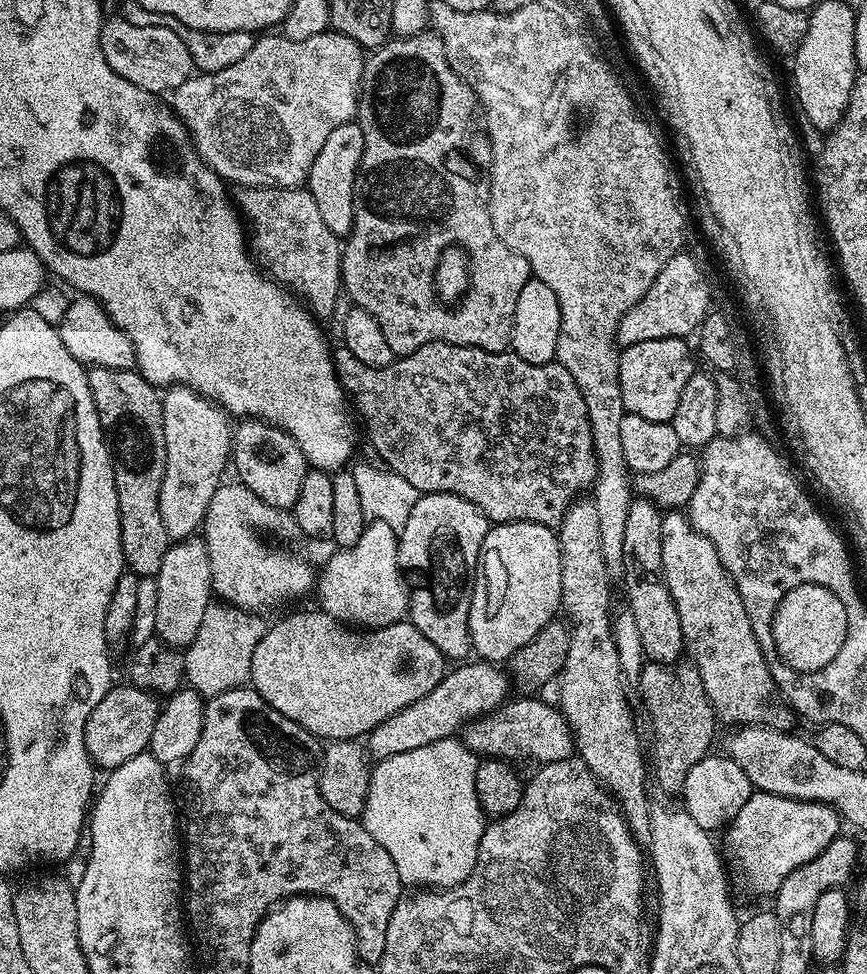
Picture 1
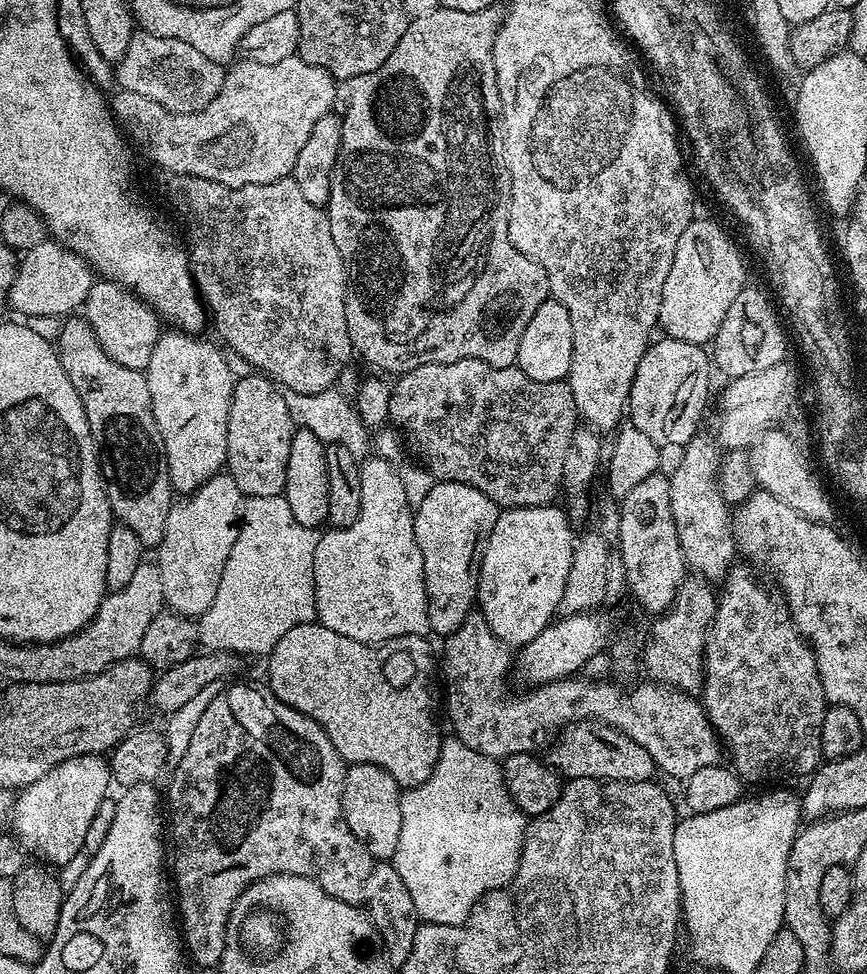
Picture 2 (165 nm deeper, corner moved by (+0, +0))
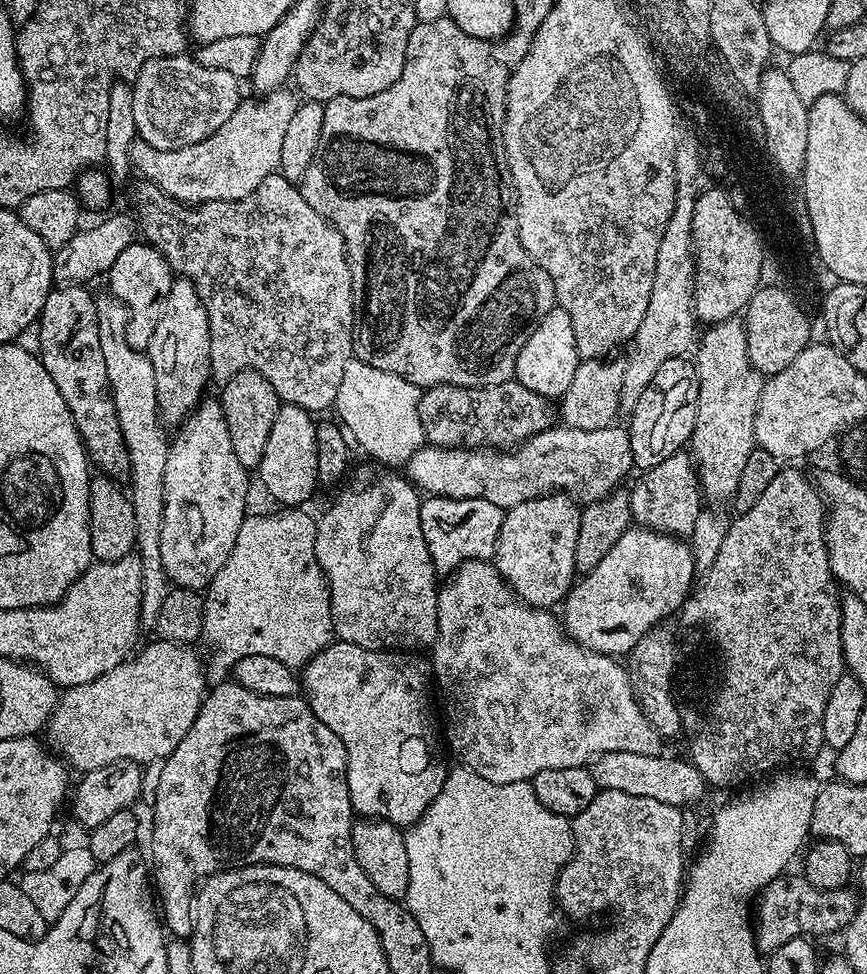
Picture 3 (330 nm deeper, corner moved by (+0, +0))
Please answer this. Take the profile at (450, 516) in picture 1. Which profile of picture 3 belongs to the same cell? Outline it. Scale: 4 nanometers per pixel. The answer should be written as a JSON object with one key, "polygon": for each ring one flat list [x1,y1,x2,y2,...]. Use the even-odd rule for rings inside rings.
{"polygon":[[428,496,420,502,422,538,426,538,428,553,437,573,455,573,468,560,491,561,496,555,496,543,504,521,505,509,482,498,450,498]]}

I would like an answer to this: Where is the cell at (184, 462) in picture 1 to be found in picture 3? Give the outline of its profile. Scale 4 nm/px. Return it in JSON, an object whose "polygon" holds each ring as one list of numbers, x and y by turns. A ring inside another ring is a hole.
{"polygon":[[173,279,170,295,166,298,166,306,162,306,162,318,158,318,158,326,154,330,154,338,150,338,146,355,150,366,154,366,154,386,160,407,160,419,165,425,179,426,188,419,190,413,205,399,204,392,210,385,212,375,210,366,210,322,206,314,206,306,202,306,202,298,198,290,189,280]]}

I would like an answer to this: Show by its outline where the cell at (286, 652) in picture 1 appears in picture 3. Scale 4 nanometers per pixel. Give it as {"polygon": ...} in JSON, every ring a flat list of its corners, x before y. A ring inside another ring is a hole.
{"polygon":[[337,639,335,642,324,647,320,653,318,653,311,662,304,665,302,669,303,695,306,697,309,706,314,710,316,717,322,722,326,722,326,726,330,726,330,730,334,730,334,734,338,734,338,738,342,742,342,746,348,755,348,789,350,790,350,798,352,799,352,811,357,817,385,820,388,824,397,826,414,825,420,821,422,814,434,802,434,798,438,798,438,794,444,785,446,767,444,768,444,756,440,753,442,740,438,735,437,721,436,724,432,721,432,708,428,705,430,664,425,657,423,660,422,657,416,655,420,654,409,654,404,650,363,648,362,646,354,646,345,640]]}

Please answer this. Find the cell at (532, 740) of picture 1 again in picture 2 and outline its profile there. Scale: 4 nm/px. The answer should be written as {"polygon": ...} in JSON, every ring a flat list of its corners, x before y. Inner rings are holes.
{"polygon":[[580,720,576,724,569,724,555,737,547,752,547,763,565,781,594,778,614,782,642,782,652,780,658,772,650,754,646,754,646,750,642,750,642,746,634,742,634,738,626,738,626,734,611,728,609,724,600,724,597,720]]}

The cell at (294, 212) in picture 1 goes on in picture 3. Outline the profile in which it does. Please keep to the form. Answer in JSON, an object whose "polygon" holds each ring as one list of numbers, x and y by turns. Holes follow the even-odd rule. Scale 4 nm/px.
{"polygon":[[273,174,262,178,262,182,246,198,237,200,215,200,205,204,189,206,180,203,170,194,162,191,158,185,149,180,137,179,132,188,132,204,136,207,135,219,138,221,139,231,143,239,166,258,166,262,177,277,189,280,198,290,202,298,202,306,206,306,206,314,210,322,210,366,211,379,223,384,242,370,252,369,262,374,274,386,275,393,285,404,296,405,313,414,320,410,333,407,336,402,338,389,342,384,343,371,354,359,354,333,356,331,356,293,352,291,352,275,348,265,348,250,342,234,326,217,318,214,306,198,302,198,299,187,285,176]]}

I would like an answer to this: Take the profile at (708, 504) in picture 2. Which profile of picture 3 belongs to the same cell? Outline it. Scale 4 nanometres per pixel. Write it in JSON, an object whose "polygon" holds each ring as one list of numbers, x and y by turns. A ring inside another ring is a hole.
{"polygon":[[743,319,707,325,695,345,695,352,698,402,690,452,696,462,703,499,728,502,735,496,746,461,757,447,755,418,766,380,748,356,748,331,744,329]]}

